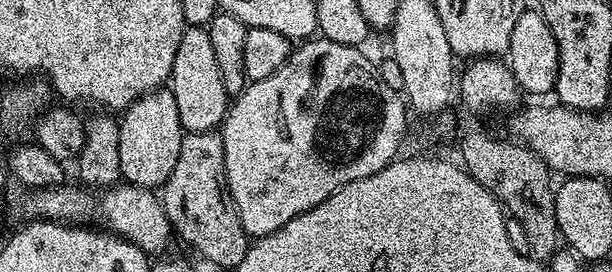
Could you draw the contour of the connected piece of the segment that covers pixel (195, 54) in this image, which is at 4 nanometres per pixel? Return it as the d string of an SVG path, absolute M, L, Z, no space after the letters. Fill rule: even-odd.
M186 28L185 34L179 39L173 76L169 78L167 85L175 95L175 107L179 107L179 123L185 133L207 133L216 130L224 122L231 104L231 95L223 87L219 62L211 48L208 28Z

